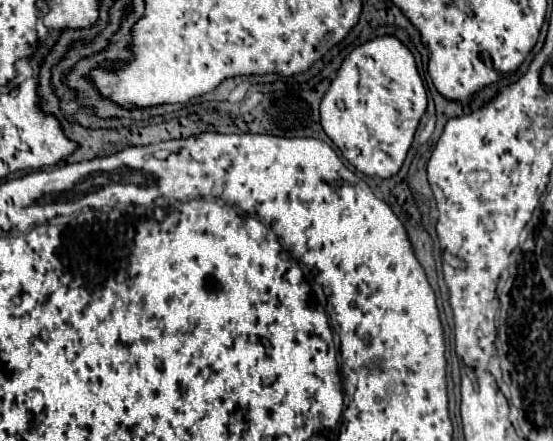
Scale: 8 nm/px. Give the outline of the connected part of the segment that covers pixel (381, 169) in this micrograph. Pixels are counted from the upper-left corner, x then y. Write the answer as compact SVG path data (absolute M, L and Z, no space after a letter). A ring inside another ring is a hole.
M379 36L349 52L343 64L339 66L337 76L333 78L329 90L325 92L319 108L320 124L325 134L333 140L333 144L341 150L341 154L359 172L379 178L391 178L401 170L425 110L427 110L427 88L419 76L415 56L395 36Z

